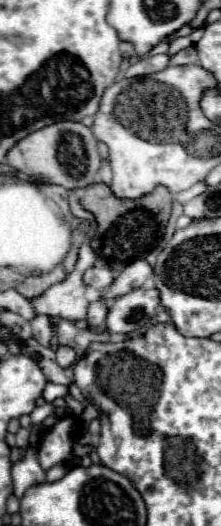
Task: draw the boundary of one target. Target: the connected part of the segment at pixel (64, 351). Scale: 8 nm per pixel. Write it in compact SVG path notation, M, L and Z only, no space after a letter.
M59 346L59 350L57 350L57 362L59 362L59 366L63 366L63 368L67 368L67 366L71 366L73 362L75 362L75 350L73 348L69 348L69 346Z

